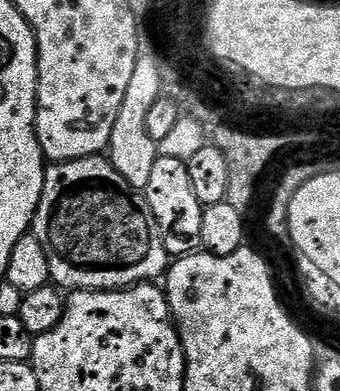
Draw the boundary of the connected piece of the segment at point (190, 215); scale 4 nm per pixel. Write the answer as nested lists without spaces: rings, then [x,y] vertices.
[[[157,157],[150,175],[150,184],[142,193],[148,199],[150,212],[154,212],[154,220],[158,220],[158,228],[162,232],[162,244],[166,244],[169,256],[194,254],[203,247],[204,206],[198,200],[198,196],[194,196],[187,161]]]

